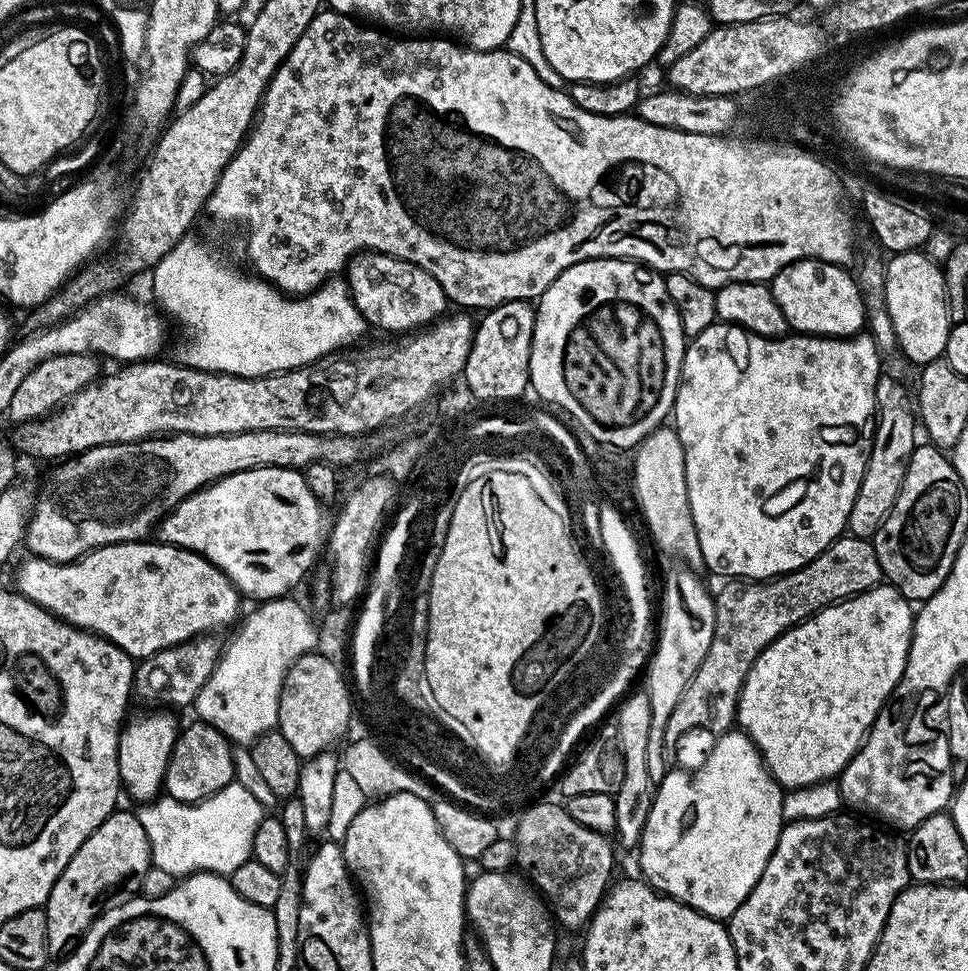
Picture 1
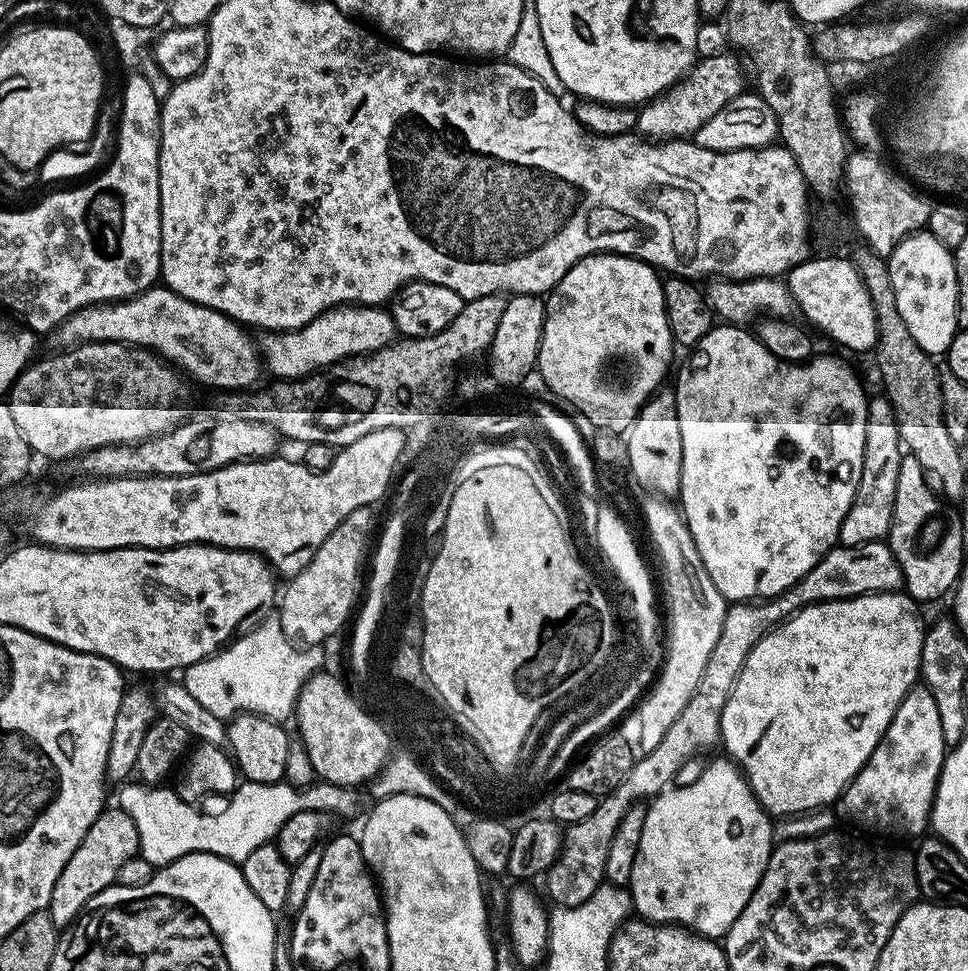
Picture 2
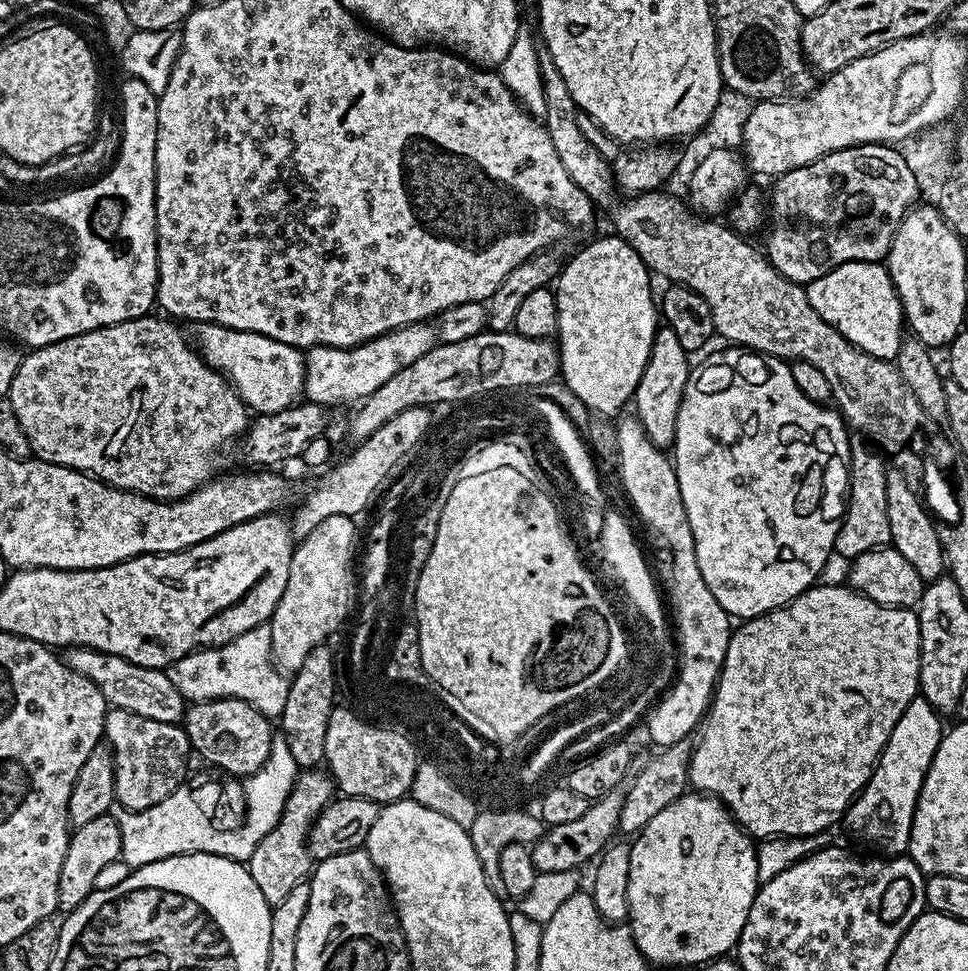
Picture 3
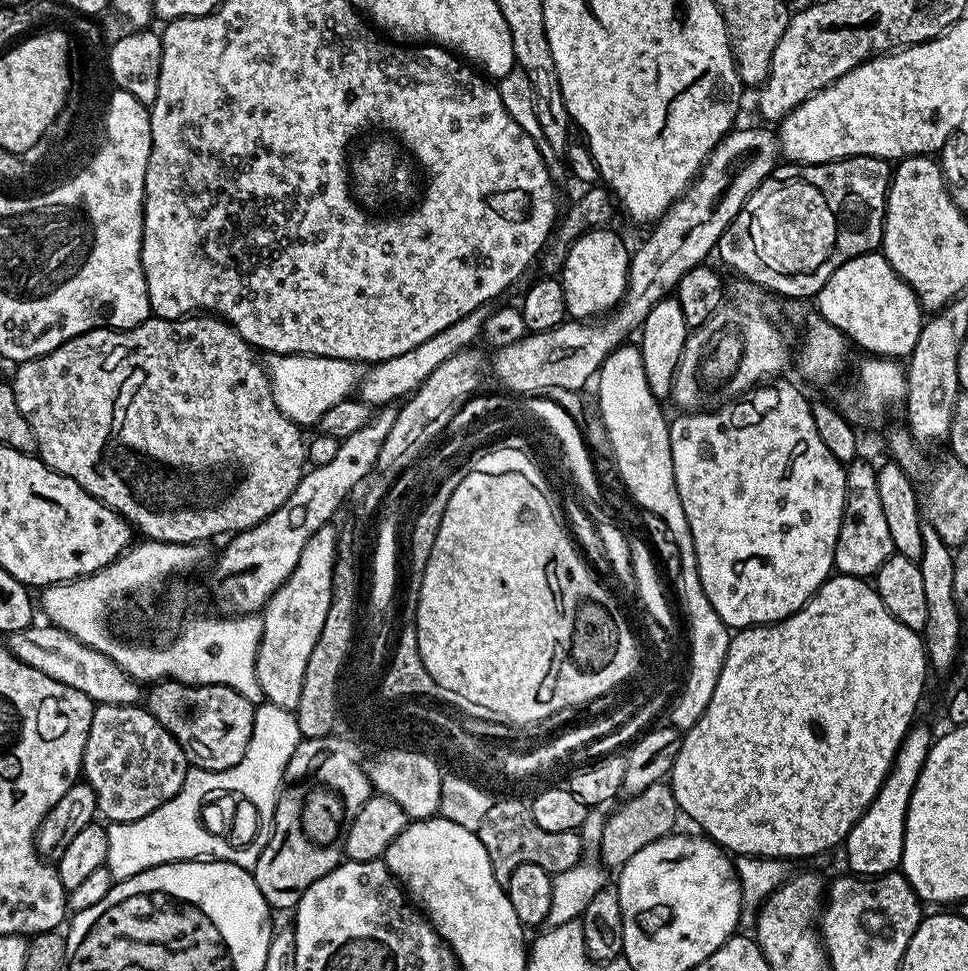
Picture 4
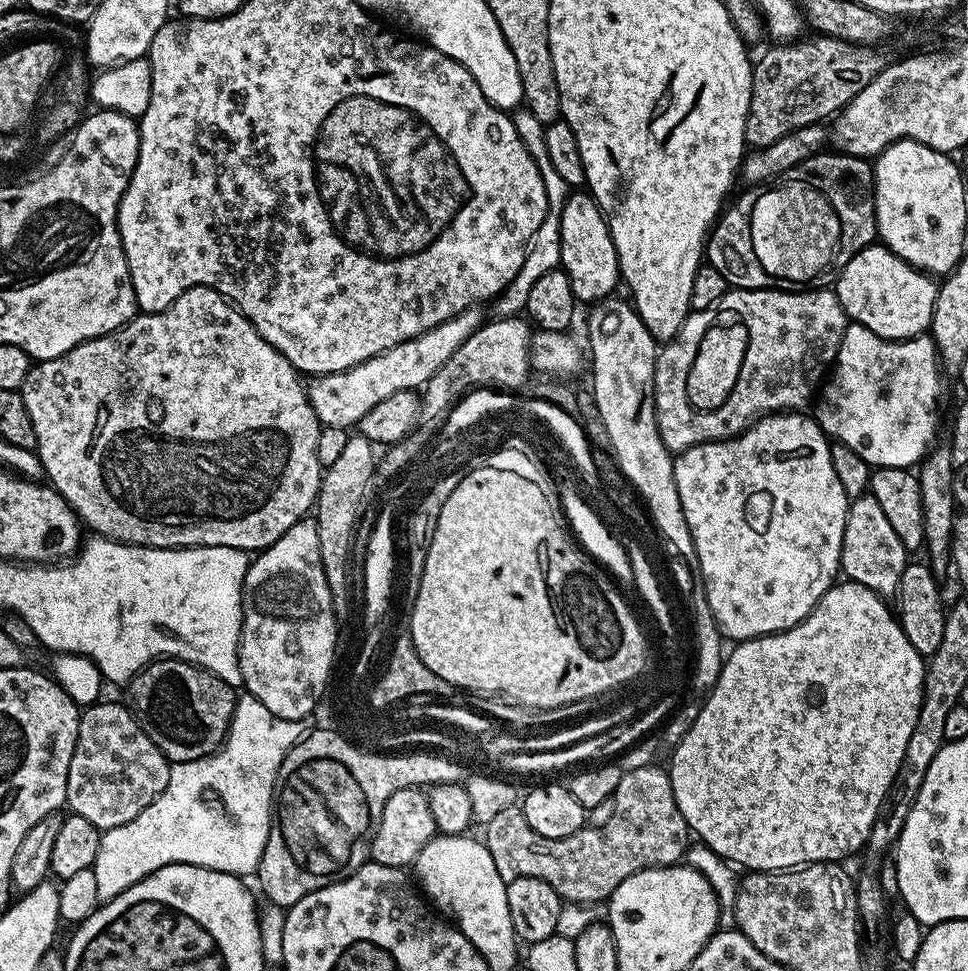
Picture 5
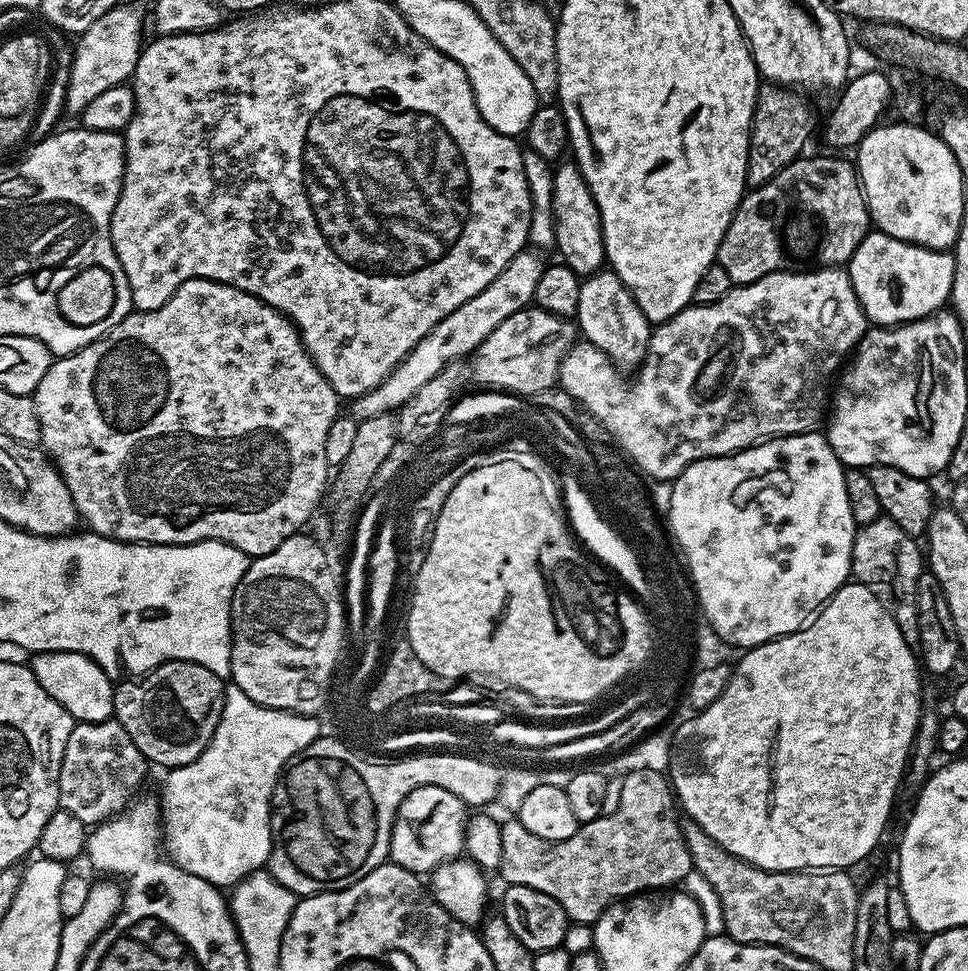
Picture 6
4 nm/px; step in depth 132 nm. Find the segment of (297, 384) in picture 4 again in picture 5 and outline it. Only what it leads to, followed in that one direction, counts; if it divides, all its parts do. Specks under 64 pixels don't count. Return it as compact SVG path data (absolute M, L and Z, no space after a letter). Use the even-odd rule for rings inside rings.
M473 306L458 313L453 320L442 322L420 336L410 338L401 344L393 344L390 350L354 366L350 370L331 372L317 376L307 385L308 400L321 425L328 428L356 426L370 410L385 402L398 391L423 389L432 375L485 323L486 316L479 307Z

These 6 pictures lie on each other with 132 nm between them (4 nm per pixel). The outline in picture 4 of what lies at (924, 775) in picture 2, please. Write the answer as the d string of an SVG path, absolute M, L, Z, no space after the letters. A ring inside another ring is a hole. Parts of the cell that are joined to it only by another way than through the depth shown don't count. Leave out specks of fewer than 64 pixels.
M919 724L908 729L904 741L896 751L896 761L888 771L888 776L882 782L878 794L872 799L862 818L858 818L848 837L844 839L842 852L848 855L849 873L858 876L885 876L887 872L897 871L901 867L910 798L916 789L928 751L932 749L934 743L931 730L926 725Z

